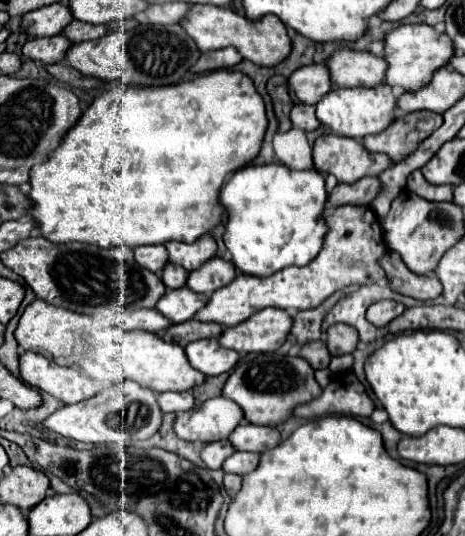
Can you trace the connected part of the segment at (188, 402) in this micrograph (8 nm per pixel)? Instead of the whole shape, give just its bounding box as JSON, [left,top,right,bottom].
[157,392,195,414]

